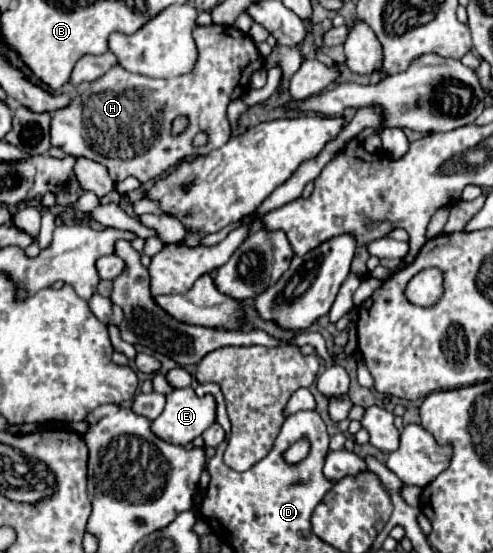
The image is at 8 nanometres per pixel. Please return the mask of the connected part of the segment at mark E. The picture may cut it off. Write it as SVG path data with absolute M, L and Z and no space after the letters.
M192 387L186 389L174 389L170 395L166 395L166 407L160 417L152 421L152 433L160 439L174 443L174 445L186 445L194 437L202 435L216 419L216 401L212 395L198 397Z

